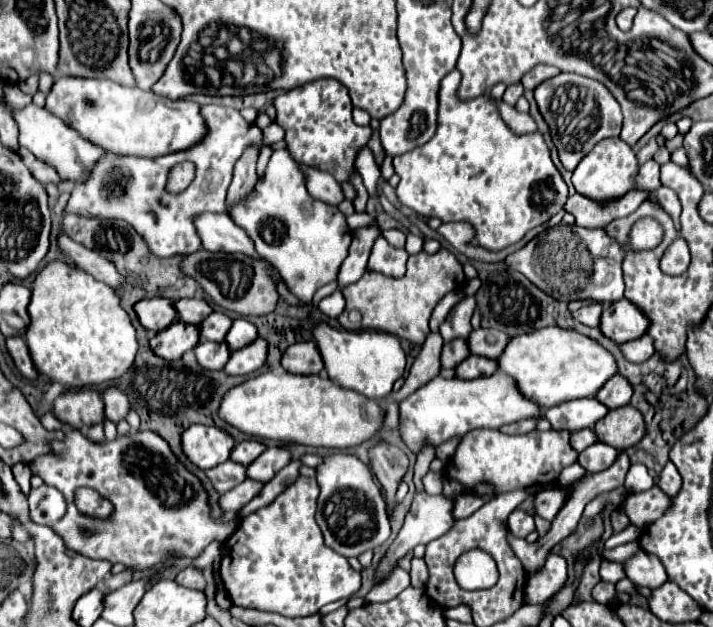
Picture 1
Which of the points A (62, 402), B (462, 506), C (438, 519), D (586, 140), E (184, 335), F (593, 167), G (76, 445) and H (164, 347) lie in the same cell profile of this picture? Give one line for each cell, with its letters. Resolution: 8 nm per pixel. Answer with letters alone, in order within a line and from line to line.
A
B
C
D
E H
F
G

